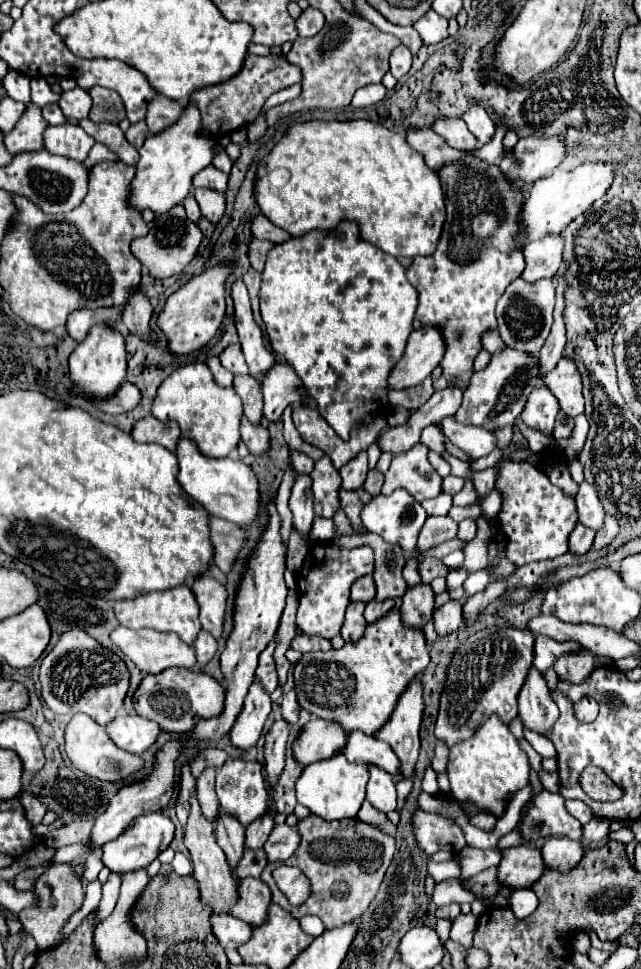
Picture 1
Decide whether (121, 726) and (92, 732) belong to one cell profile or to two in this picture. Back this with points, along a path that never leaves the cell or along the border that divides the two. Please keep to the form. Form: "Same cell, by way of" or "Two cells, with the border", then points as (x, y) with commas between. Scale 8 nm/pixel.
Two cells, with the border (105, 727), (109, 738), (119, 748), (133, 754), (142, 755)

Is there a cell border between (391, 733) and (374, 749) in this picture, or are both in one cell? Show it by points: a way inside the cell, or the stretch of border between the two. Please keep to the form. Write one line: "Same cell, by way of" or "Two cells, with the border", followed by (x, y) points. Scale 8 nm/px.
Two cells, with the border (375, 736), (379, 740), (390, 744), (393, 752), (400, 758), (401, 778)

